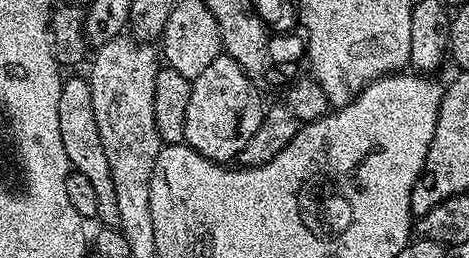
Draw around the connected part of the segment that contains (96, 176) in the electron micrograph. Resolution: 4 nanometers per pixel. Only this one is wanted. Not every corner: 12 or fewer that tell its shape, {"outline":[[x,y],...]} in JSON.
{"outline":[[84,76],[59,91],[70,166],[95,187],[96,220],[119,225],[115,179]]}

